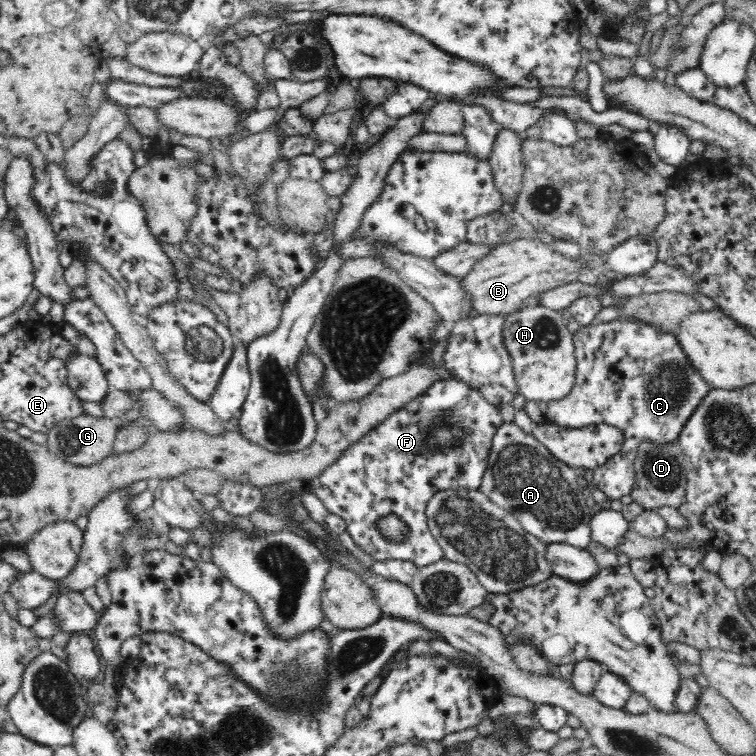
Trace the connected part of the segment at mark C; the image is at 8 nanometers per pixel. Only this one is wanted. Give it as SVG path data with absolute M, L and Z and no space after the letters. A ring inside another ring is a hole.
M620 317L618 320L612 322L602 322L601 324L592 324L590 326L583 326L576 334L573 335L574 338L574 347L575 347L575 356L577 359L577 371L575 384L572 388L572 391L562 400L554 400L548 402L548 408L544 414L544 419L552 424L560 425L564 428L582 428L589 425L595 424L609 424L619 428L624 435L624 442L620 453L612 456L602 467L594 470L596 473L593 476L593 480L597 485L597 497L606 497L608 499L614 500L628 500L632 489L634 488L635 483L635 472L634 472L634 460L638 456L638 445L640 441L650 440L656 445L661 445L667 443L668 441L676 441L679 437L680 431L684 426L684 423L689 419L689 416L696 410L696 406L702 402L702 398L706 396L708 390L708 384L698 376L698 372L694 372L692 364L688 364L686 360L686 354L682 351L682 347L678 344L678 338L676 333L664 332L654 326L644 324L644 322L630 321L625 317Z

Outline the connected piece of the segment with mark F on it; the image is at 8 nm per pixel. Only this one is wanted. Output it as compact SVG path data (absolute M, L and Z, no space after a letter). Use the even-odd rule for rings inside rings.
M451 378L448 380L442 379L441 381L434 383L433 386L428 388L428 390L426 390L423 394L416 397L415 400L408 402L408 404L405 404L402 408L396 409L394 412L390 413L388 418L385 418L380 424L377 424L373 429L370 429L366 434L364 434L358 442L355 442L353 445L350 445L347 450L344 450L342 455L334 462L334 464L332 464L329 468L326 468L326 470L321 472L316 478L311 479L308 486L314 493L316 493L316 497L324 503L328 512L336 514L346 521L346 530L348 534L352 536L354 542L361 550L372 556L372 563L374 561L385 560L389 560L391 562L406 560L414 563L414 565L418 567L426 566L427 564L435 563L445 557L442 547L437 543L437 540L429 531L429 526L427 525L425 508L427 507L428 501L432 498L432 496L434 496L434 493L438 491L455 488L479 488L482 482L482 477L484 476L485 470L488 466L490 447L494 433L498 430L499 426L502 426L502 423L499 406L490 404L490 401L484 399L480 392L461 381ZM392 513L398 515L398 518L402 519L402 521L406 522L408 527L410 527L410 534L408 534L408 538L406 538L406 540L402 540L402 542L395 542L395 540L388 540L387 538L384 538L377 529L377 520L380 517Z

